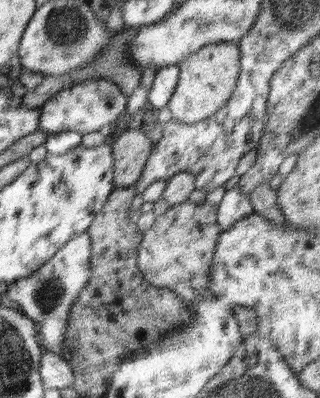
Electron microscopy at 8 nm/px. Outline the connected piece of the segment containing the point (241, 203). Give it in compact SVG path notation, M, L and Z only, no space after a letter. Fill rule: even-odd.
M235 186L227 191L223 191L223 196L217 206L216 220L217 225L224 232L233 223L241 221L244 217L254 213L253 204L247 194L243 193L239 187Z

